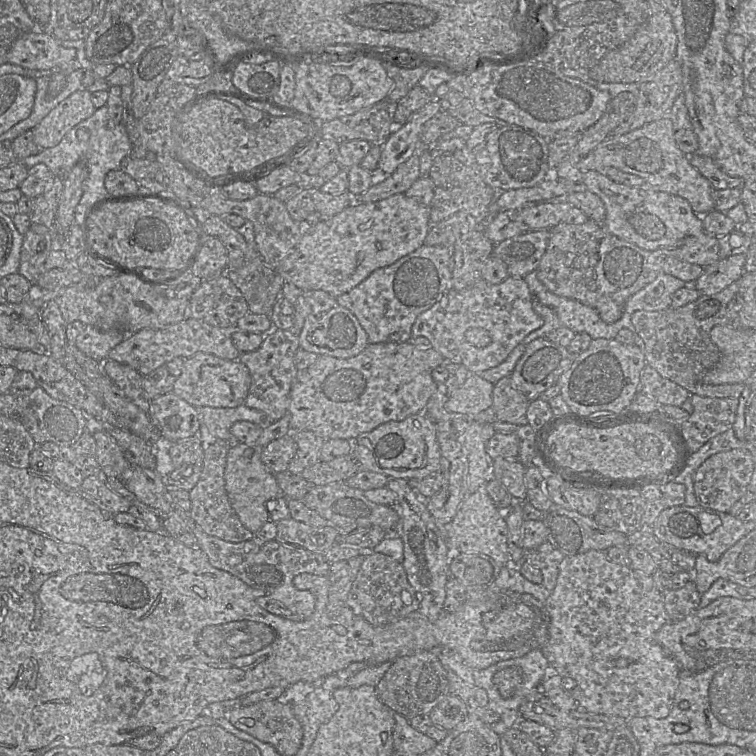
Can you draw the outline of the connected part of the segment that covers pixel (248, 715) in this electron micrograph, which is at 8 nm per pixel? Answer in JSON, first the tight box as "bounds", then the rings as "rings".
{"bounds":[229,700,302,754],"rings":[[[283,700],[242,703],[231,710],[229,719],[247,732],[269,742],[283,754],[296,752],[302,741],[302,728],[293,705]]]}

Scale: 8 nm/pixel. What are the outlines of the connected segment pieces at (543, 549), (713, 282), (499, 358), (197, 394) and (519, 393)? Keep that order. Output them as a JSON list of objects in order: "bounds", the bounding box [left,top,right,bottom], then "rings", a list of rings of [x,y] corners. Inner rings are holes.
[{"bounds":[527,539,564,589],"rings":[[[548,539],[532,548],[527,548],[527,559],[542,573],[542,582],[552,589],[557,581],[559,565],[564,553]]]},{"bounds":[696,253,746,294],"rings":[[[746,253],[722,257],[718,262],[703,267],[696,287],[703,294],[717,294],[736,282],[745,272]]]},{"bounds":[410,274,544,373],"rings":[[[509,274],[500,280],[476,279],[465,287],[442,291],[416,314],[410,335],[427,338],[428,343],[442,354],[442,368],[447,367],[448,358],[456,358],[463,362],[469,373],[481,373],[502,362],[529,333],[543,325],[544,319],[537,311],[526,278]],[[475,324],[481,324],[491,332],[491,342],[486,346],[473,345],[465,339],[465,331]]]},{"bounds":[171,351,251,406],"rings":[[[200,351],[184,359],[171,383],[171,391],[190,403],[201,406],[237,406],[246,401],[251,386],[251,372],[239,357],[222,357]]]},{"bounds":[477,375,532,423],"rings":[[[506,375],[496,381],[494,399],[491,407],[477,414],[478,419],[529,423],[528,406],[532,398],[518,387],[513,375]]]}]

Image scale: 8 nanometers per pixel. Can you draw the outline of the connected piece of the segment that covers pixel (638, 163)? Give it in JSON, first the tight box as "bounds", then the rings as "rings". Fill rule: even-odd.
{"bounds":[576,116,714,216],"rings":[[[668,116],[609,138],[590,153],[577,157],[576,165],[584,170],[601,171],[604,174],[606,170],[615,169],[636,175],[649,189],[684,198],[701,216],[714,209],[714,188],[676,144],[675,131]]]}

